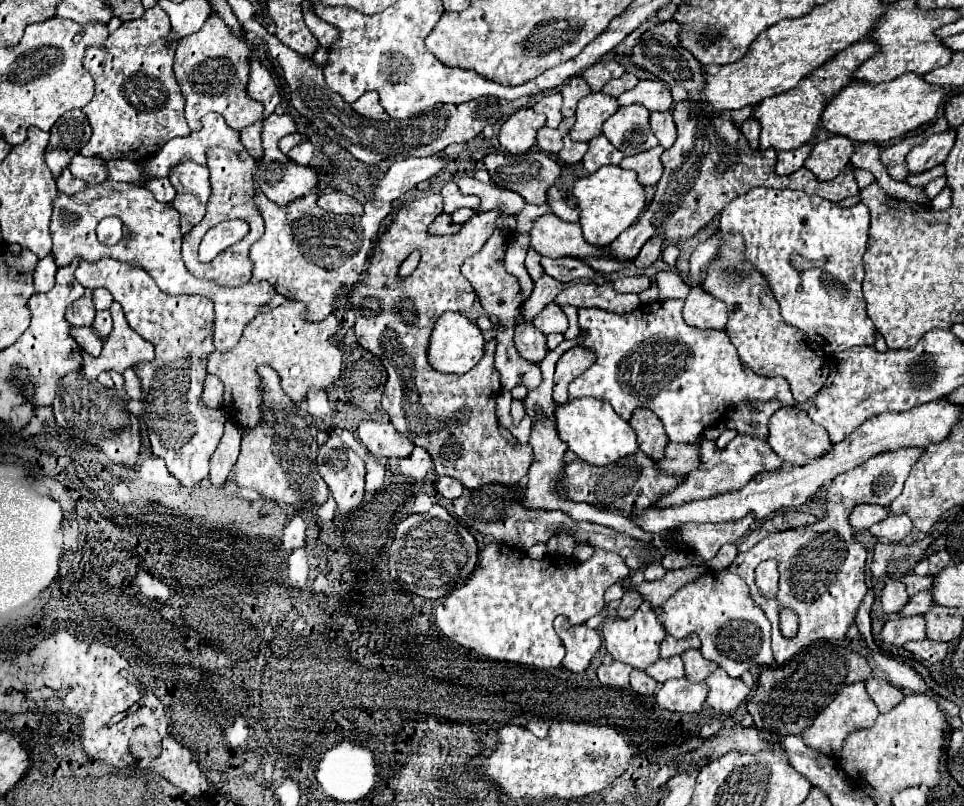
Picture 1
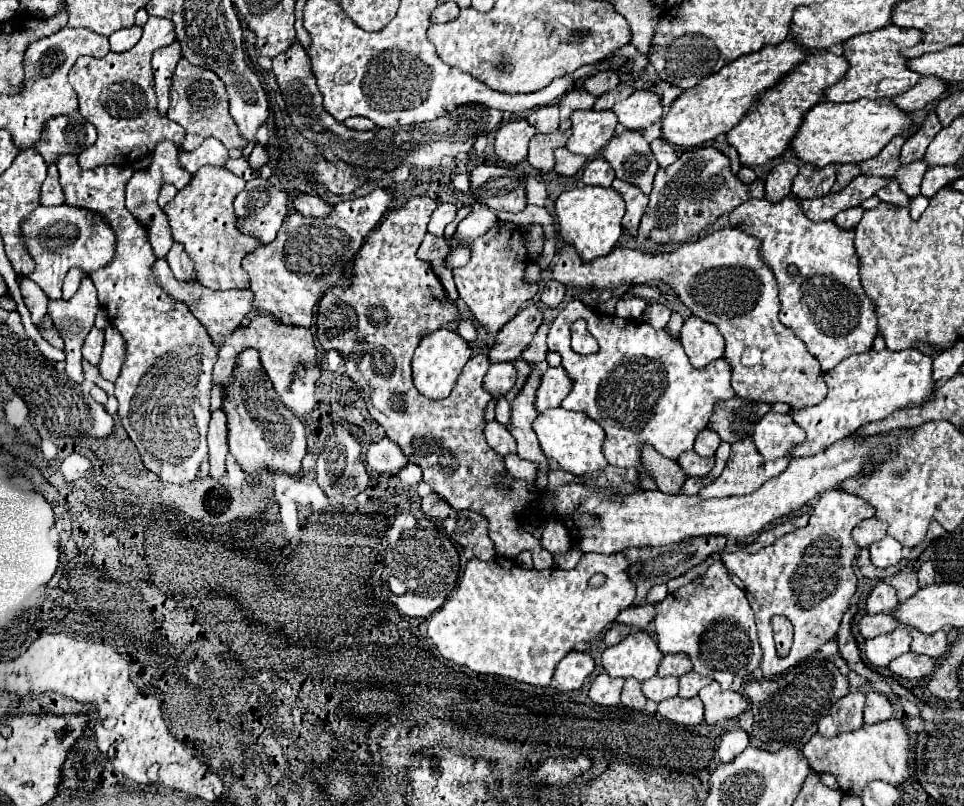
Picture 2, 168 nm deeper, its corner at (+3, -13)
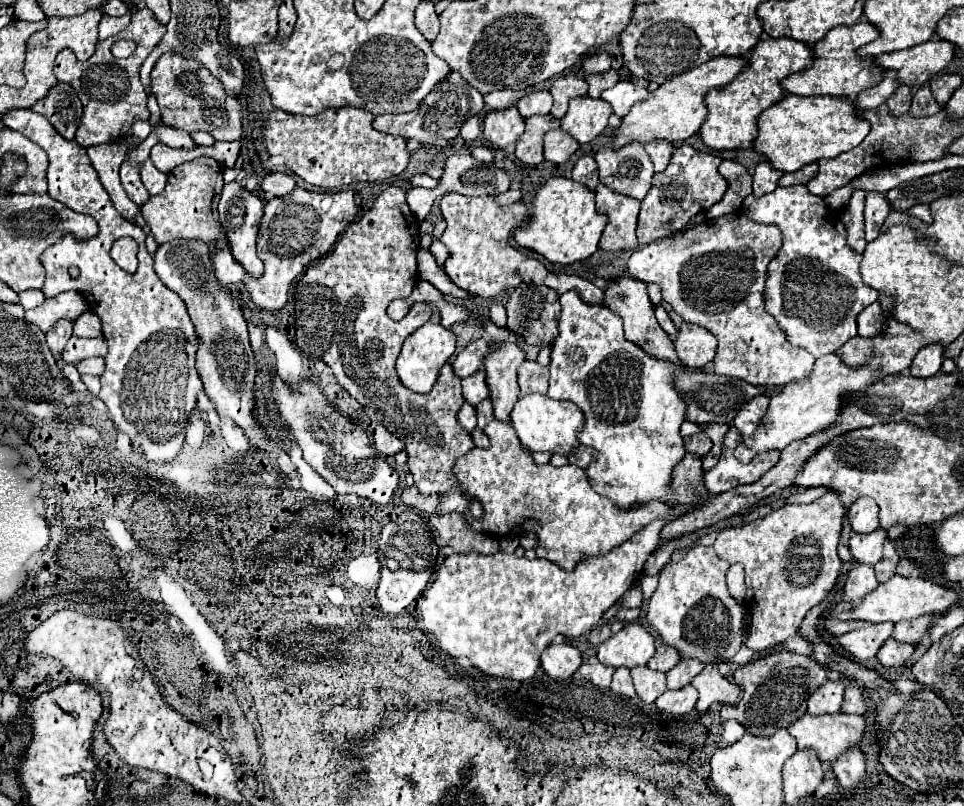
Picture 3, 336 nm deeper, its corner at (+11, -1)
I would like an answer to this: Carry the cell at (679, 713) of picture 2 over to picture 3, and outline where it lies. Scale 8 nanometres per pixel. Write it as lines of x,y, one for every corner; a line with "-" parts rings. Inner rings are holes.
684,686
680,690
666,690
662,696
656,698
656,708
668,714
688,714
696,706
698,692
694,686

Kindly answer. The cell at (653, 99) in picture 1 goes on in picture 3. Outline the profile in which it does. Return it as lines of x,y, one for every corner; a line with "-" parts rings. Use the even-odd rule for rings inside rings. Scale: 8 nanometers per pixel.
626,80
618,82
614,88
608,88
602,92
602,100
606,100
612,106
614,114
620,118
626,116
630,112
630,108
636,102
644,100
646,96
648,96
646,88
640,88
634,82
626,82

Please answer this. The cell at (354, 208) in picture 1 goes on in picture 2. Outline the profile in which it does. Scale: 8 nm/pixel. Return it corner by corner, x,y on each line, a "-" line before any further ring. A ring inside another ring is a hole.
298,194
292,200
292,206
302,216
314,216
314,218
322,218
322,216
330,214
330,210
332,210
332,206
328,202
324,202
318,196
308,196
308,194

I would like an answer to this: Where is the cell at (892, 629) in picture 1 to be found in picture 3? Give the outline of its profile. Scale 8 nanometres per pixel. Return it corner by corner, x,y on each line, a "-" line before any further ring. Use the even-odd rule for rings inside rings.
880,622
880,624
866,624
858,630
852,630
838,638
838,642
856,658
856,660
868,660
874,658
880,646
892,636
894,624
892,622

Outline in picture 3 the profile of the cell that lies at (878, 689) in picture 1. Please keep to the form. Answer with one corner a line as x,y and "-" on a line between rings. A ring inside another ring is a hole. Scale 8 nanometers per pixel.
848,686
846,692
844,692
844,706
842,706
842,712
848,712
848,714
866,714
866,698
864,698
864,692
862,688
856,688
856,686

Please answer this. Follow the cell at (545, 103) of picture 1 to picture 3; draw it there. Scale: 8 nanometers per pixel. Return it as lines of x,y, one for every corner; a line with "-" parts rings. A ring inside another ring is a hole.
542,90
542,92
532,92
524,98
518,100
516,104
518,112
524,116
524,118
530,118
530,116
536,116
536,114
550,114
550,108
552,108
552,94
548,90

